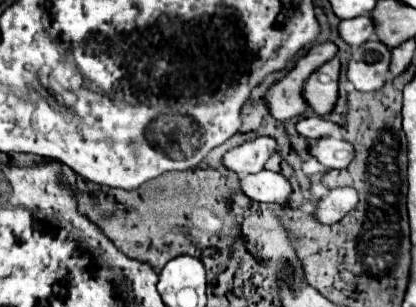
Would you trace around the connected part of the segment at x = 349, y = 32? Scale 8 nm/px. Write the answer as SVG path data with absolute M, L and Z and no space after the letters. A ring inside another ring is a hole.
M358 16L354 20L342 20L338 24L338 36L348 46L362 46L366 40L374 38L374 24L370 16Z

